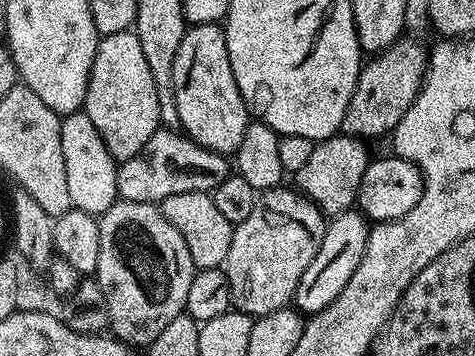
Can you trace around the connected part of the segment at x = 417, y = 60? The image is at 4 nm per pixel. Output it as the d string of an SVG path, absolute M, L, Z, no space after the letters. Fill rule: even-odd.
M405 38L394 42L386 51L374 55L362 67L358 84L355 87L353 98L350 99L343 119L342 133L356 136L362 140L370 140L387 133L394 133L414 104L423 83L426 80L429 67L429 52L425 47Z

